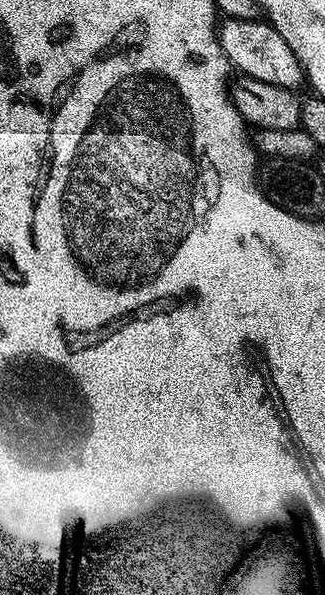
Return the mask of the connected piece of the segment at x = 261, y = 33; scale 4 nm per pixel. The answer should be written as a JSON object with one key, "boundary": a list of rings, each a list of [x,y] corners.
{"boundary":[[[226,18],[221,21],[217,33],[218,41],[231,65],[241,75],[251,76],[260,82],[268,82],[281,88],[301,89],[304,73],[296,54],[292,54],[292,46],[288,46],[288,42],[284,42],[284,38],[280,38],[278,31],[265,19],[242,21]]]}

